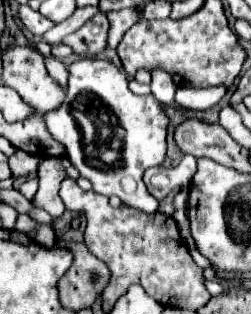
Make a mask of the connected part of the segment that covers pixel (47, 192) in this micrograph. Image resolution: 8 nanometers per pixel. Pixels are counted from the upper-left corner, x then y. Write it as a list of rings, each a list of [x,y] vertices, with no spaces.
[[[56,157],[44,158],[38,165],[39,186],[32,200],[35,207],[44,209],[52,218],[60,217],[65,206],[58,192],[61,182],[67,177]]]

